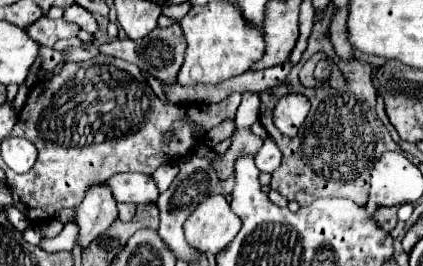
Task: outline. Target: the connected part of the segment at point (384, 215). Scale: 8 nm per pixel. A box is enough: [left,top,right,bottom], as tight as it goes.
[376,208,398,232]

